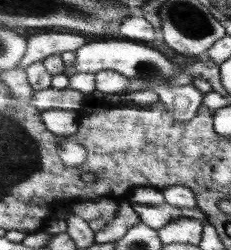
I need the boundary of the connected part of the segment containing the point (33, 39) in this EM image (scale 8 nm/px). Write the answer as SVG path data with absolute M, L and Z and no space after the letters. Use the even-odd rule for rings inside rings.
M66 29L29 36L27 53L16 68L25 70L29 65L43 61L48 55L61 54L64 51L76 52L79 47L90 41L92 41L92 37L89 39L84 33L67 31Z

